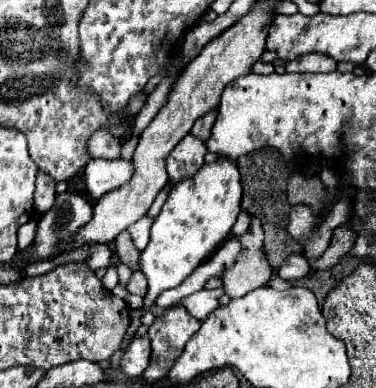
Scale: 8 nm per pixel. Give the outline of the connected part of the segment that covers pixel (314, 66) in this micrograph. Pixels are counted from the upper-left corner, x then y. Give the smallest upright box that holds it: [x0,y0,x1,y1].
[285,53,337,73]

